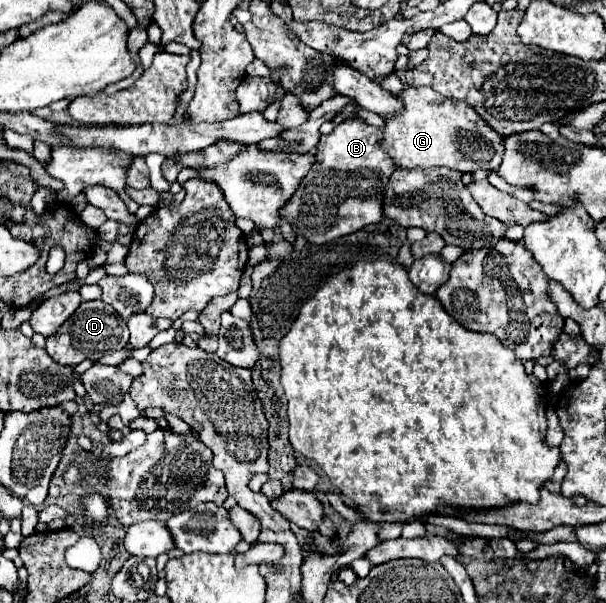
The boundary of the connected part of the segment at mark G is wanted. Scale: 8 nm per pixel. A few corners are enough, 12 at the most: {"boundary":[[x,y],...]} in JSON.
{"boundary":[[407,87],[397,167],[497,169],[505,137],[469,103]]}

